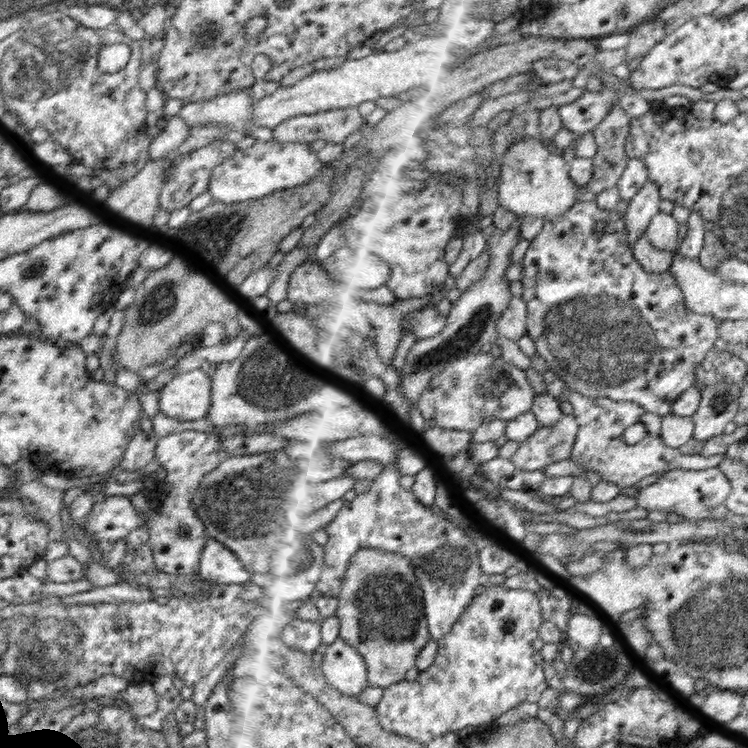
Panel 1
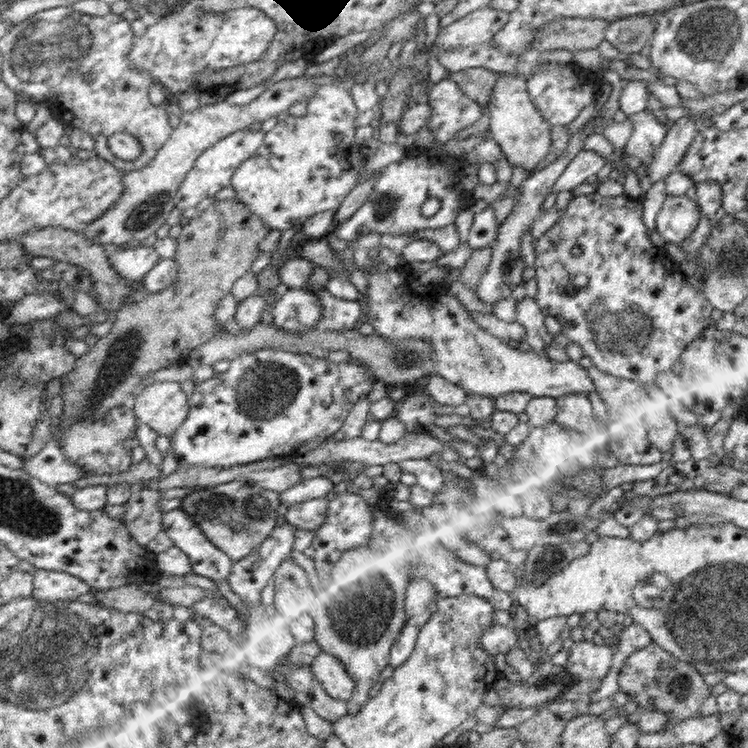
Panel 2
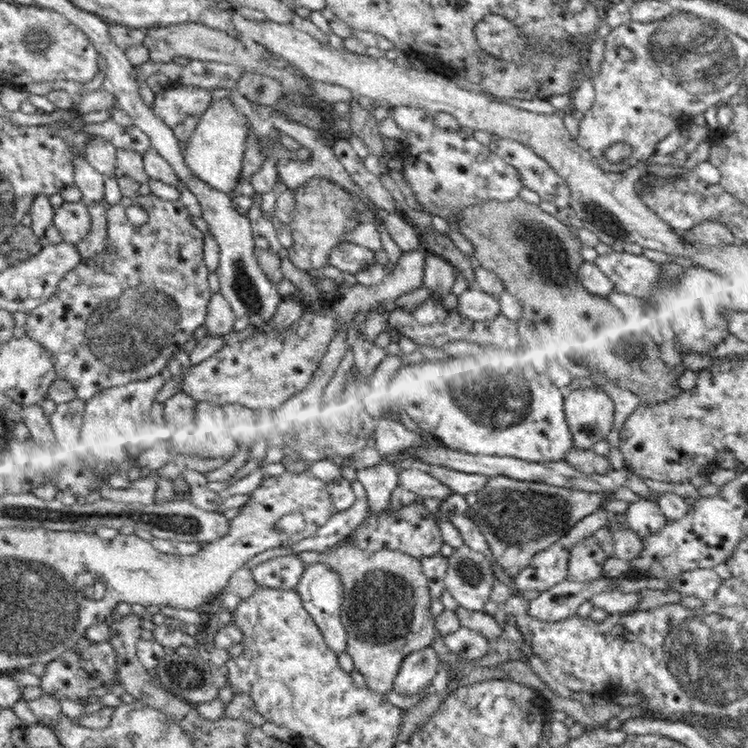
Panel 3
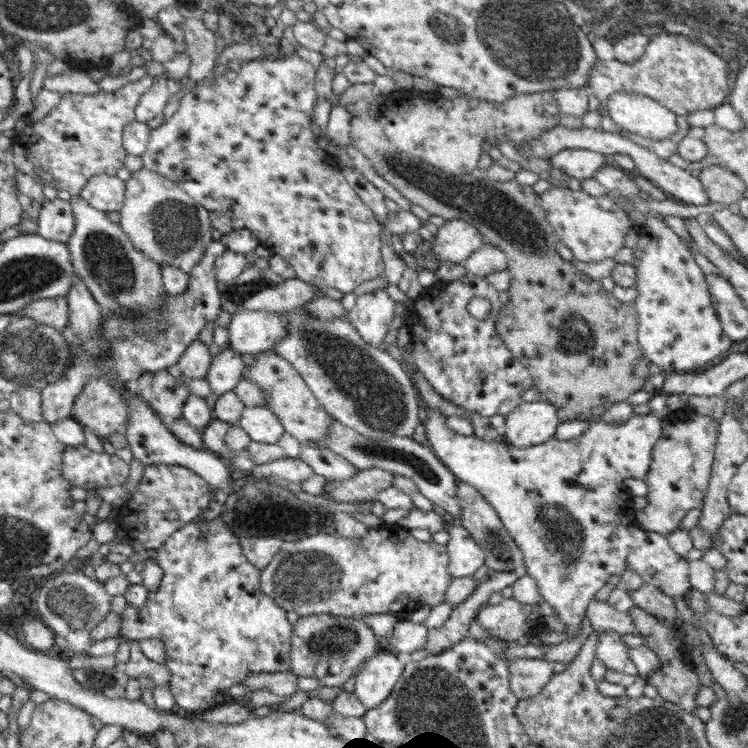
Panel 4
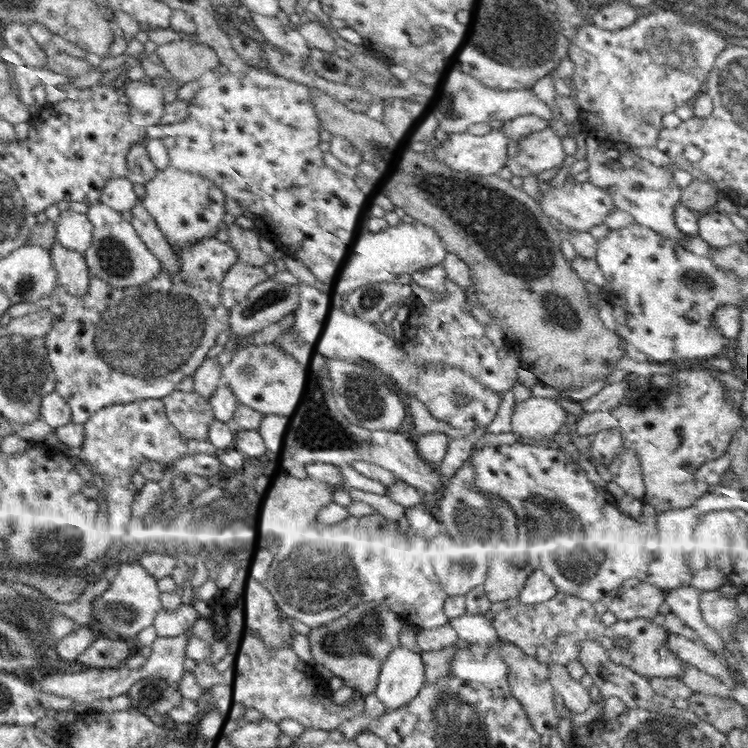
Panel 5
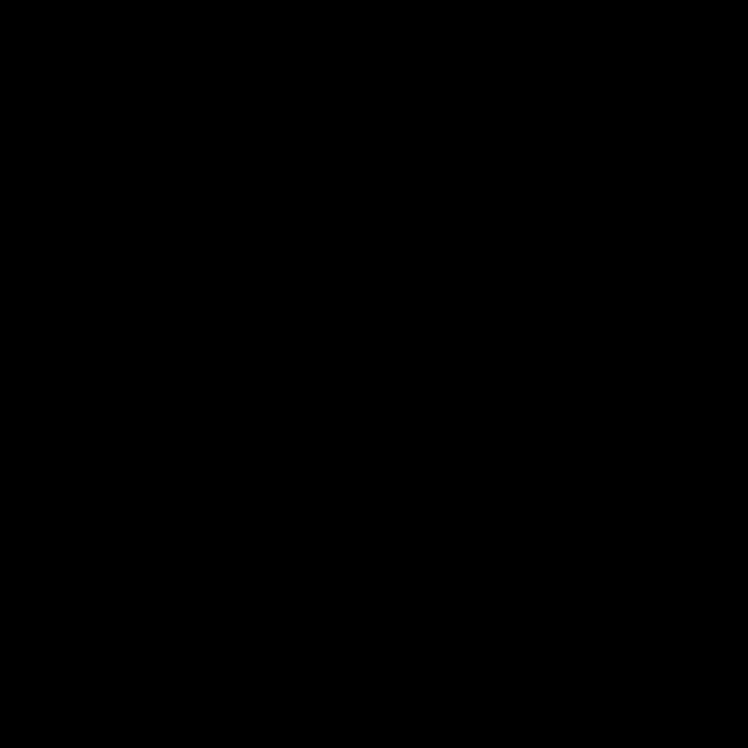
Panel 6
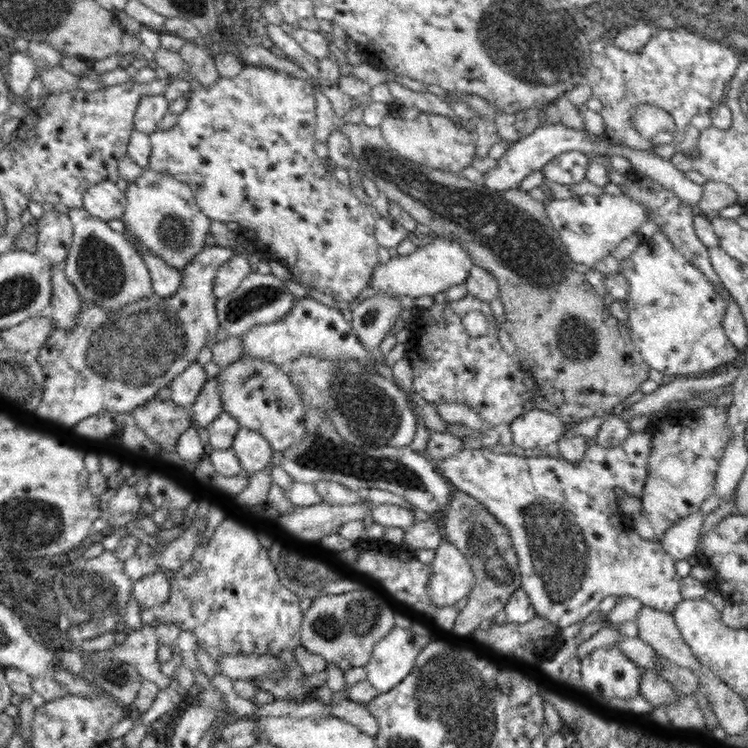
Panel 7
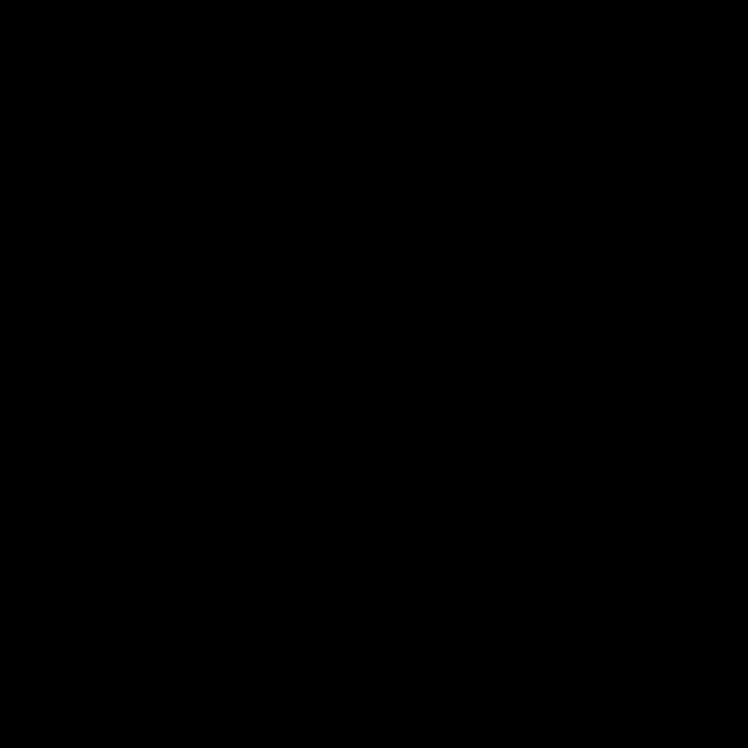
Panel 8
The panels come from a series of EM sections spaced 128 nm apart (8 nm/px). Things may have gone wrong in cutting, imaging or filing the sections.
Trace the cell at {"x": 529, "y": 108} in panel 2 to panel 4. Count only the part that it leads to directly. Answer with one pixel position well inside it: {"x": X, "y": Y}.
{"x": 163, "y": 223}

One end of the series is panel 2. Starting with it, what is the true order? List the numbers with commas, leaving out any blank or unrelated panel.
2, 3, 1, 5, 7, 4

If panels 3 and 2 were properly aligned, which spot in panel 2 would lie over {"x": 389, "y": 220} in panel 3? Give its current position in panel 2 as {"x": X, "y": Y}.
{"x": 358, "y": 215}

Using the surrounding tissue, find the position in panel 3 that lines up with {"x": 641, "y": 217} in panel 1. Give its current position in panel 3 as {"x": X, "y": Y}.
{"x": 94, "y": 207}

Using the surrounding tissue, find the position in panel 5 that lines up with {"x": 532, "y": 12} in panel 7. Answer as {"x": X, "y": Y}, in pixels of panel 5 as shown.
{"x": 505, "y": 0}

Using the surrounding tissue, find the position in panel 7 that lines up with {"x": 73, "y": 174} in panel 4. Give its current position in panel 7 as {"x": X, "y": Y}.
{"x": 69, "y": 183}

